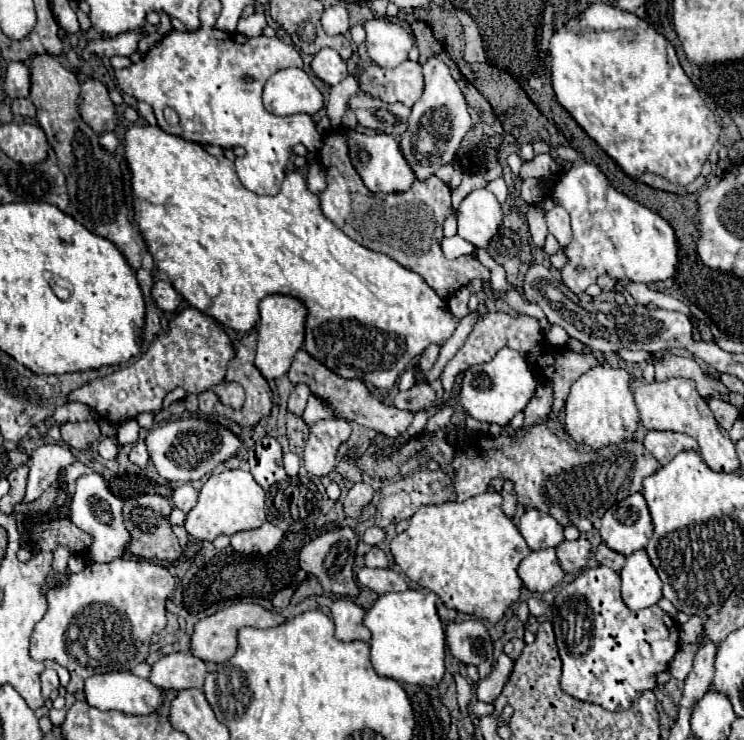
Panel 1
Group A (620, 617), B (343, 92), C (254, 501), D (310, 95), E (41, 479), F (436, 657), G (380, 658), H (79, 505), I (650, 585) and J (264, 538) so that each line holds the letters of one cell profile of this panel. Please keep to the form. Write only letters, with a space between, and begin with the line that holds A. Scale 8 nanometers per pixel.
A
B
C
D
E
F G
H
I
J

